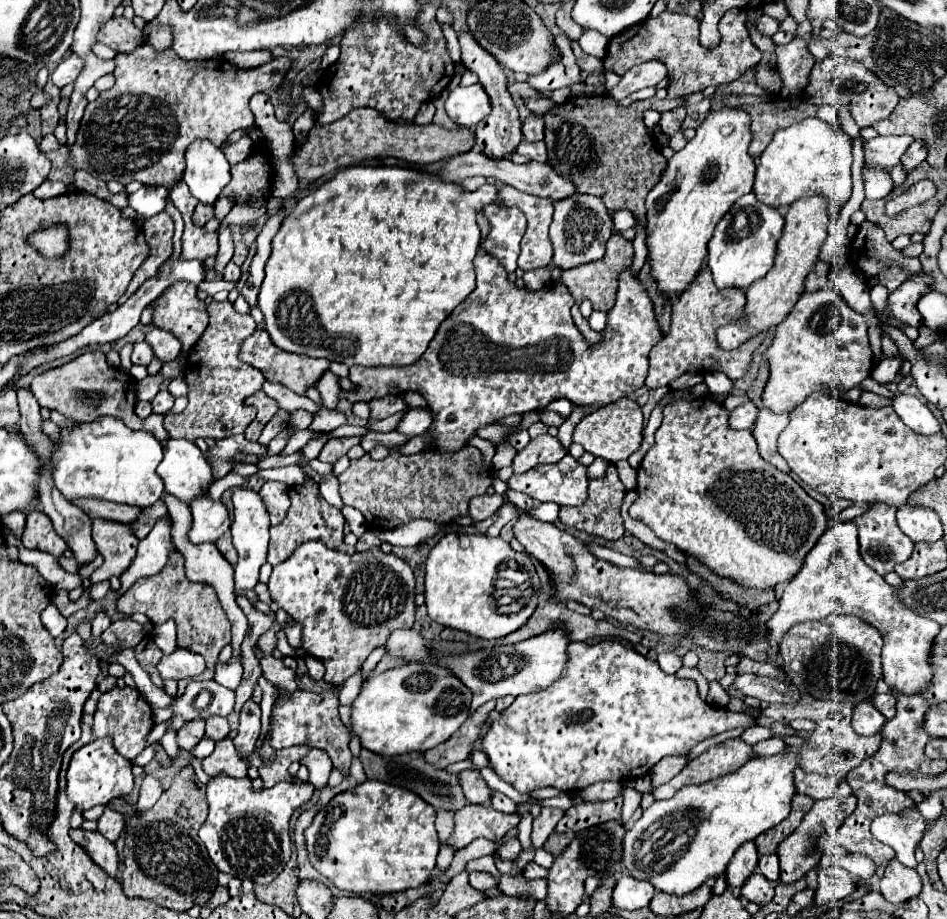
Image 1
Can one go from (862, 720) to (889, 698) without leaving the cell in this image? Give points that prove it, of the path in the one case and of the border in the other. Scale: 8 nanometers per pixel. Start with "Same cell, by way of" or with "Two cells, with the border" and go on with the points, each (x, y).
Two cells, with the border (871, 701), (872, 704), (875, 706), (875, 709), (878, 709), (879, 713), (882, 713), (887, 718), (887, 720)

